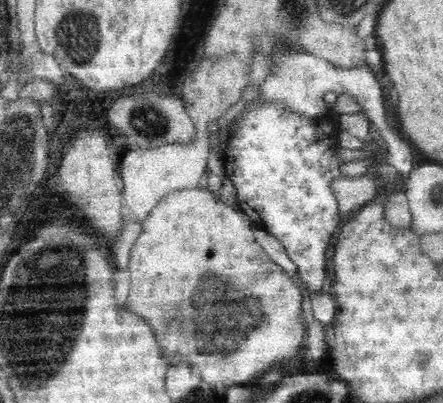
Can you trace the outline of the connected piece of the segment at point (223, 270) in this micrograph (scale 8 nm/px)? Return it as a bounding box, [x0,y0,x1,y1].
[123,186,306,386]

